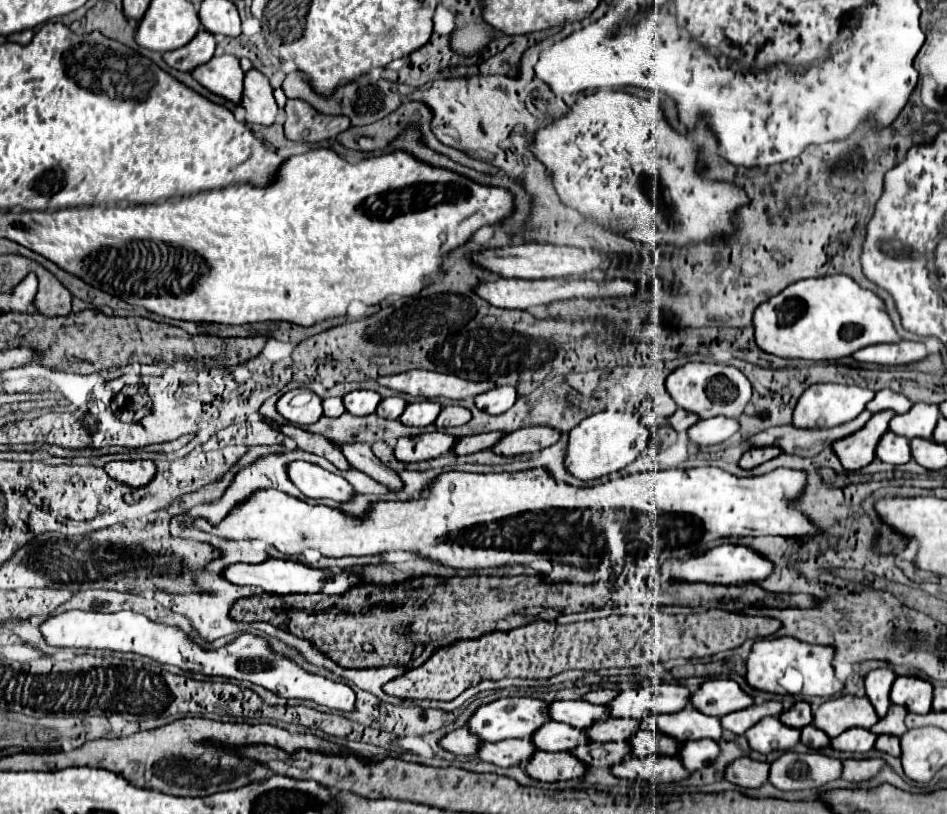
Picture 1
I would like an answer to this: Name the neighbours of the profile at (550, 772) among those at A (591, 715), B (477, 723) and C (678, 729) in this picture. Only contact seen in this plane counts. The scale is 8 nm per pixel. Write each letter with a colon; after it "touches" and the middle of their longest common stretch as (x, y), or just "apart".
A: apart
B: apart
C: apart

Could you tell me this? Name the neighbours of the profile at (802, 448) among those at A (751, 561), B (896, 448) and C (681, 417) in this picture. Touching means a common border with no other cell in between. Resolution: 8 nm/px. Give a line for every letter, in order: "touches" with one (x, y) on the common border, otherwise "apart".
A: apart
B: apart
C: apart

